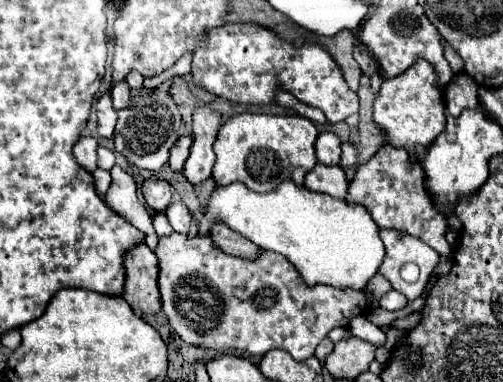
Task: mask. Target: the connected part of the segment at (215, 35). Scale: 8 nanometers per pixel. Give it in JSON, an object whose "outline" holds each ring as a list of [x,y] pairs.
{"outline":[[[227,22],[209,28],[207,46],[193,52],[193,78],[213,92],[225,94],[233,104],[241,106],[277,106],[275,92],[285,90],[299,102],[321,108],[329,122],[343,122],[359,110],[357,94],[347,86],[337,62],[315,42],[295,46],[281,40],[271,28],[253,22]]]}

